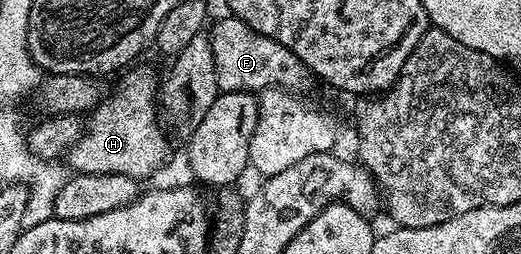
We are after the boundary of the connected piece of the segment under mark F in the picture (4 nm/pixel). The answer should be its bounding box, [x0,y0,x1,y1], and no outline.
[210,16,310,92]

